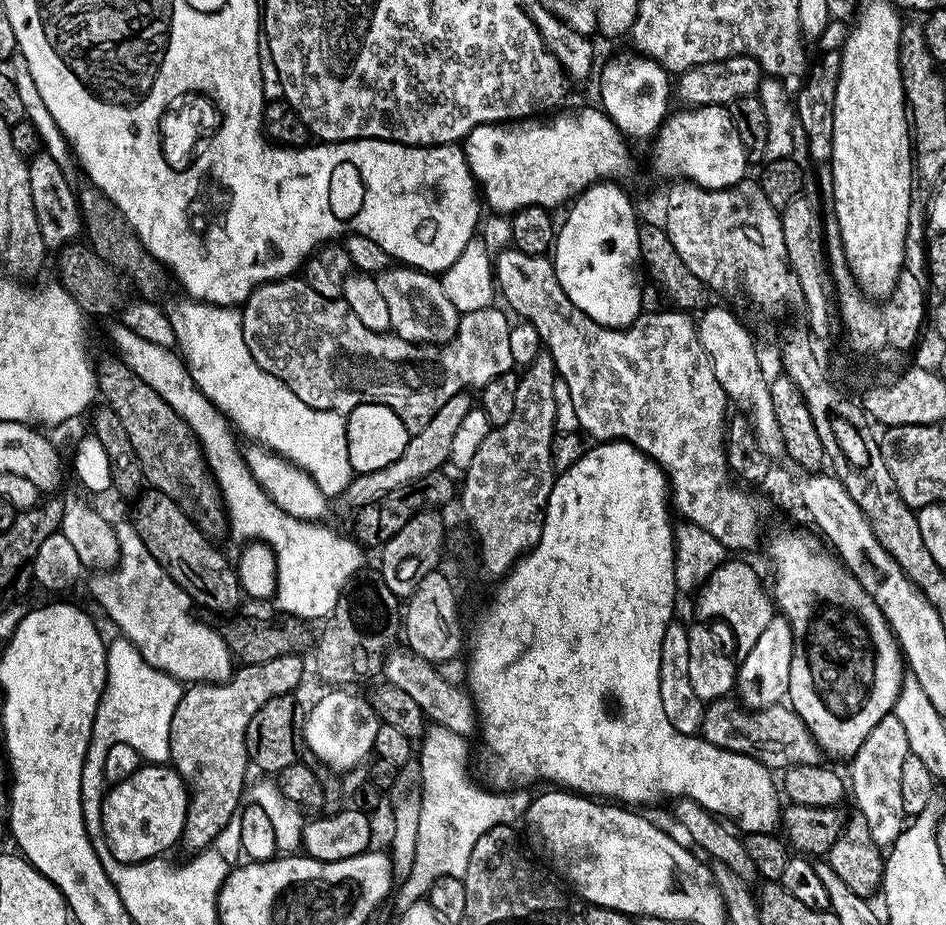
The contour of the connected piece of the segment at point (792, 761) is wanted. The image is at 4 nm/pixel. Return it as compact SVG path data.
M732 698L713 700L704 709L699 735L703 739L710 741L714 746L725 748L738 754L746 754L769 770L777 770L776 768L787 770L799 764L802 766L818 766L826 756L826 753L820 749L820 744L810 734L806 722L802 722L802 718L798 718L798 714L793 708L784 702L771 704L769 708L749 710Z

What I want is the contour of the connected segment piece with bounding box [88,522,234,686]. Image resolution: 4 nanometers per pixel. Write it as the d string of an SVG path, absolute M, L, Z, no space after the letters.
M135 523L115 525L120 547L120 559L114 570L100 570L88 588L100 608L116 623L123 639L135 648L158 670L183 682L193 684L223 684L234 675L234 657L223 635L208 624L192 617L192 597L158 566L154 554L142 546Z

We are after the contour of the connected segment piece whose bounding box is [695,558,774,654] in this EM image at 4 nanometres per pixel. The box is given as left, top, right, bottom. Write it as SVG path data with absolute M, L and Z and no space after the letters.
M725 559L714 574L704 583L700 589L696 600L696 617L700 622L713 622L712 620L725 620L732 627L732 632L736 635L737 653L743 654L758 642L758 634L766 630L766 626L772 621L774 615L774 604L764 593L764 588L760 585L760 576L744 560Z

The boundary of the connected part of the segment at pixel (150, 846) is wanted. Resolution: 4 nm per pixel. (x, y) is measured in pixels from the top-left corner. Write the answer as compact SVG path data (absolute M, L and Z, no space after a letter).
M149 763L142 766L130 778L111 785L100 801L100 821L104 827L104 841L114 858L123 864L140 864L143 860L154 860L165 855L167 848L177 847L184 834L184 823L188 817L188 789L184 780L171 766Z

